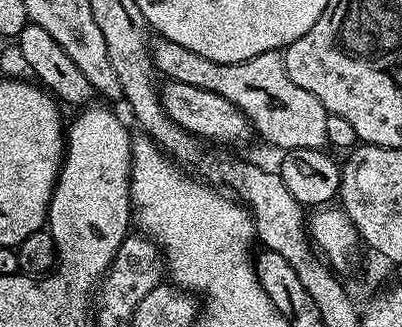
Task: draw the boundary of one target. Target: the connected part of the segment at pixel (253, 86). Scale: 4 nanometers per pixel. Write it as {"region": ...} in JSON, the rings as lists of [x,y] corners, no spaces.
{"region":[[[159,36],[152,38],[149,50],[153,66],[162,78],[223,95],[227,103],[235,103],[237,110],[249,120],[256,136],[258,133],[267,144],[280,151],[325,149],[329,145],[329,113],[311,91],[303,91],[303,87],[287,75],[287,63],[280,52],[267,51],[239,63],[215,63],[215,59],[195,55],[195,51],[187,51],[187,47],[179,47],[179,43],[171,43],[166,37]]]}

